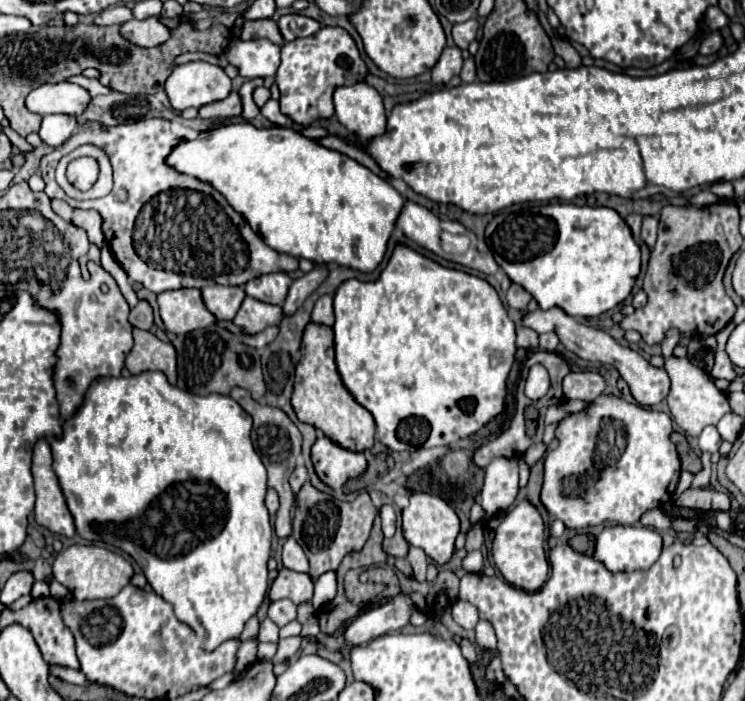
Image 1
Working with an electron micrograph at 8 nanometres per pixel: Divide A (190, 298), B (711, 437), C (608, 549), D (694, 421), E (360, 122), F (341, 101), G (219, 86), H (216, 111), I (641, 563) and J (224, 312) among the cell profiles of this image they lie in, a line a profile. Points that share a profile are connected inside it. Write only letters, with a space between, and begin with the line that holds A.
A
B
C I
D
E F
G
H
J

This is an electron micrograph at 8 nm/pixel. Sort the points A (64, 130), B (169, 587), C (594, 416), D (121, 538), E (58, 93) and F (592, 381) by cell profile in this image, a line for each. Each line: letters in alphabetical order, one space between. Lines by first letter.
A
B D
C
E
F

